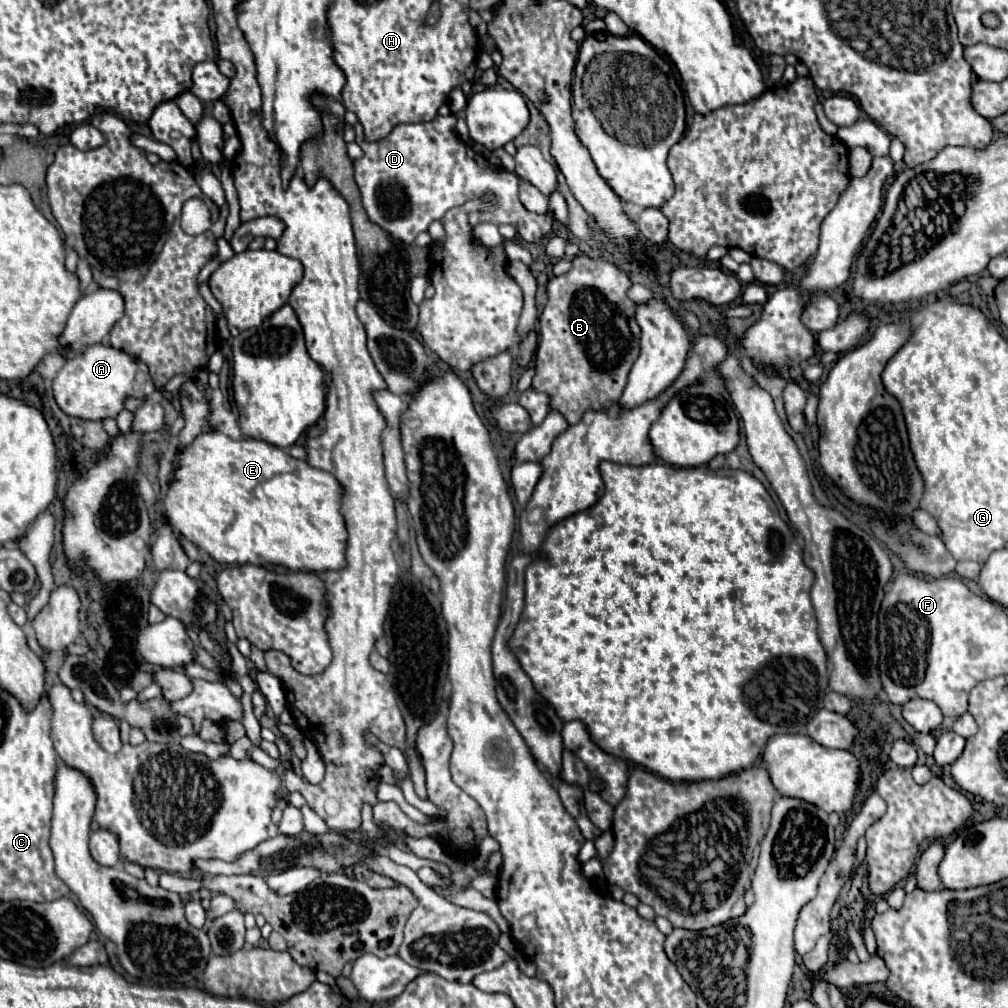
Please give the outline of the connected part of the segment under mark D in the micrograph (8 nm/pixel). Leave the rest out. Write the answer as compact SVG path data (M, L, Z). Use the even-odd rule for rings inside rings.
M437 115L433 121L427 123L401 123L397 125L387 137L379 141L365 141L363 127L357 123L357 143L365 151L365 155L355 161L355 181L361 189L363 207L373 223L383 227L391 237L413 243L415 237L427 231L429 223L441 219L451 207L459 207L469 199L483 197L485 189L481 185L481 167L475 161L476 154L470 146L459 141L457 133L453 131L457 122L455 115L441 117Z

